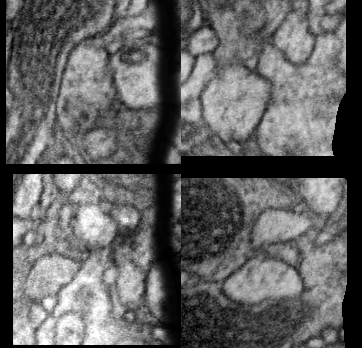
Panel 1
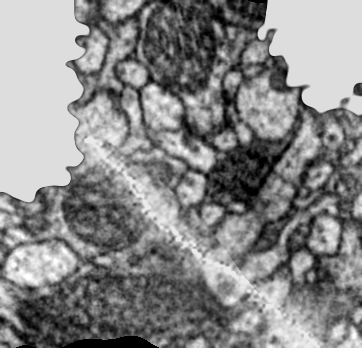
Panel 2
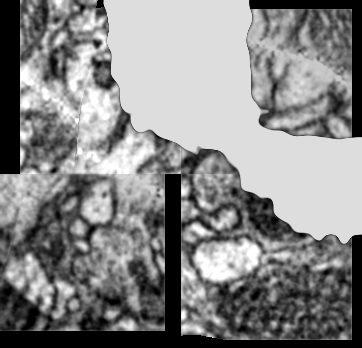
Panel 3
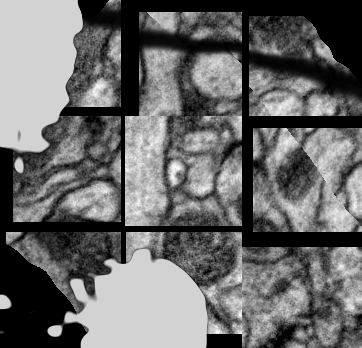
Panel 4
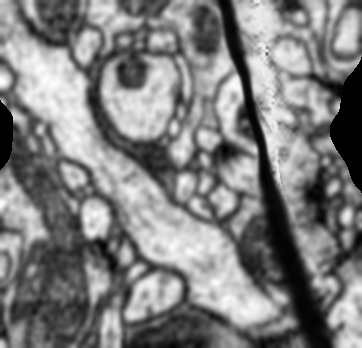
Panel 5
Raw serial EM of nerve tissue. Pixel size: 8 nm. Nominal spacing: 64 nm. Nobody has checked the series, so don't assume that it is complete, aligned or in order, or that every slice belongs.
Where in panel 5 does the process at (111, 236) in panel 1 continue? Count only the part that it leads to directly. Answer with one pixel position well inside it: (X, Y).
(96, 217)

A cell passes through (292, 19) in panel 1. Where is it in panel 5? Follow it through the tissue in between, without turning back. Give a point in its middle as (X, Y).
(291, 55)

